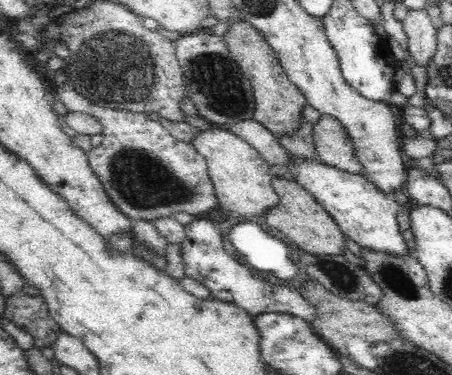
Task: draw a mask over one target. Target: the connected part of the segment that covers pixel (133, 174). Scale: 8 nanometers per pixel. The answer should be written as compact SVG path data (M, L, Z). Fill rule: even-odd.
M68 82L57 84L57 86L55 99L61 100L69 112L93 116L101 123L103 130L100 133L103 135L103 143L88 153L88 161L96 175L100 177L112 203L117 205L117 209L121 210L121 213L124 213L129 219L153 221L165 216L174 216L180 212L196 216L219 207L206 159L195 150L191 143L174 138L167 128L158 121L147 118L145 113L119 111L97 106L73 90Z

